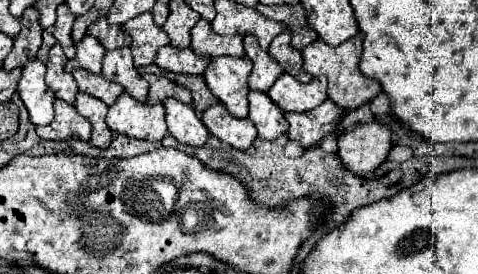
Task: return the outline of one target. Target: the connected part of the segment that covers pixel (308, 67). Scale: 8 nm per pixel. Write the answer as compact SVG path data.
M357 33L355 37L347 39L345 43L341 43L339 47L331 47L325 41L317 39L311 45L307 45L301 53L303 53L303 69L307 73L311 73L313 77L317 75L325 75L329 79L329 99L335 101L337 105L345 107L345 109L355 109L359 105L369 103L375 95L381 93L381 85L377 79L365 77L359 71L359 59L361 59L361 51L363 51L363 35Z

